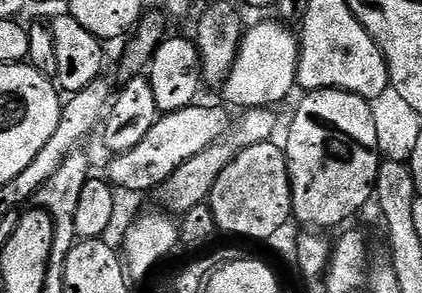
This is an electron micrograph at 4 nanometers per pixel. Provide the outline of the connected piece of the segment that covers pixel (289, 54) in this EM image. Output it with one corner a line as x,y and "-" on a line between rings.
273,20
257,24
242,35
237,58
223,85
226,105
234,104
237,110
273,108
283,103
292,94
293,88
298,87
301,45
292,27

